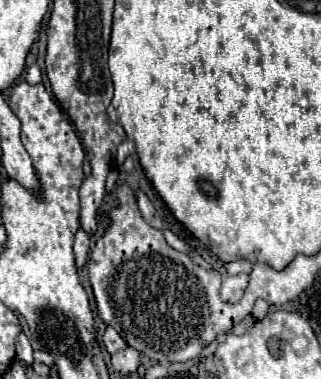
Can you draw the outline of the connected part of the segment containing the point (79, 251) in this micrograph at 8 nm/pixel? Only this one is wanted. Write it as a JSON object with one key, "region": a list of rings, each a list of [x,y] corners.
{"region":[[[78,230],[76,240],[74,240],[74,256],[76,256],[76,268],[78,268],[78,272],[80,272],[80,270],[84,268],[84,264],[86,264],[88,250],[90,250],[90,238],[88,238],[82,230]]]}

